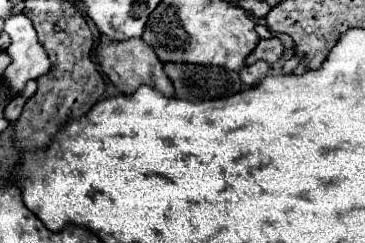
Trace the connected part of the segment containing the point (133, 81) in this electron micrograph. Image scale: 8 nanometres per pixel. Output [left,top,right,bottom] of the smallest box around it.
[95,36,173,96]

